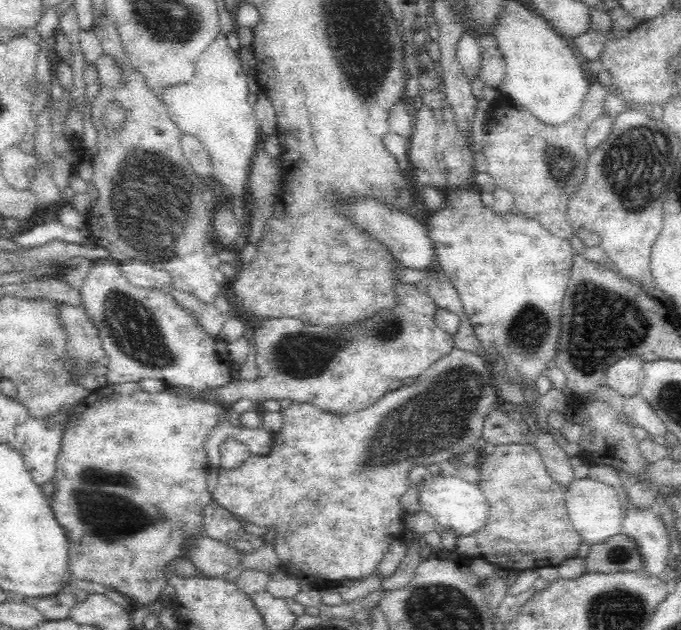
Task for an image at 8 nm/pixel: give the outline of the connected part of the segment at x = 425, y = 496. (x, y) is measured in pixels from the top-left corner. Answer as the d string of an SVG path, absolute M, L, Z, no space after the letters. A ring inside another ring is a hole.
M438 474L438 476L424 476L418 484L412 484L416 490L418 506L424 514L432 516L438 530L452 530L456 534L468 536L468 532L484 526L488 516L488 500L484 500L480 488L476 484L460 480L456 474Z

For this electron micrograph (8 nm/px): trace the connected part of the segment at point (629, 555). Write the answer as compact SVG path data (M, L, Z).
M616 534L604 544L592 546L590 556L586 558L590 572L640 572L648 570L642 546L628 534Z

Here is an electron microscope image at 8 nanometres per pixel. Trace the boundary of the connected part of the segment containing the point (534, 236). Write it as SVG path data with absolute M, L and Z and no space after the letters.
M470 178L468 184L462 184L462 186L454 186L454 188L444 188L444 208L438 210L438 212L432 212L430 214L430 220L428 220L428 234L430 234L430 240L436 248L436 256L438 256L438 270L442 274L442 278L450 280L452 286L456 288L460 300L462 300L462 306L466 310L466 314L470 316L472 320L472 326L474 326L474 332L476 336L480 338L480 342L488 346L494 342L496 346L500 346L504 352L504 358L508 362L508 370L512 376L518 376L518 378L538 378L542 372L548 370L548 366L552 366L554 358L556 358L556 342L558 342L558 334L560 334L560 304L562 304L562 298L566 294L566 280L568 280L568 274L570 274L570 266L572 266L572 246L570 246L570 240L560 240L558 236L552 236L550 232L546 232L536 220L532 220L530 216L526 214L498 214L494 212L494 208L488 208L484 204L484 198L486 198L486 192Z

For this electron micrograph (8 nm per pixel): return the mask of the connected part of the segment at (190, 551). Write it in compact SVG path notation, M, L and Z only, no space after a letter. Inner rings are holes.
M204 534L186 536L184 542L180 544L178 556L182 560L188 560L202 576L210 576L210 578L222 578L226 572L234 570L242 560L236 548Z

